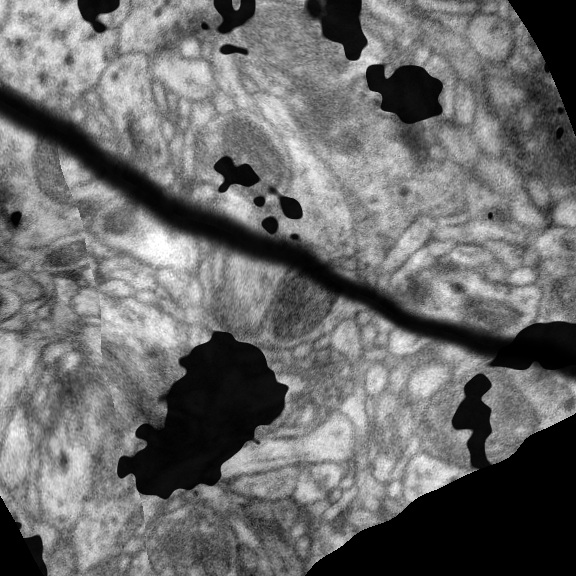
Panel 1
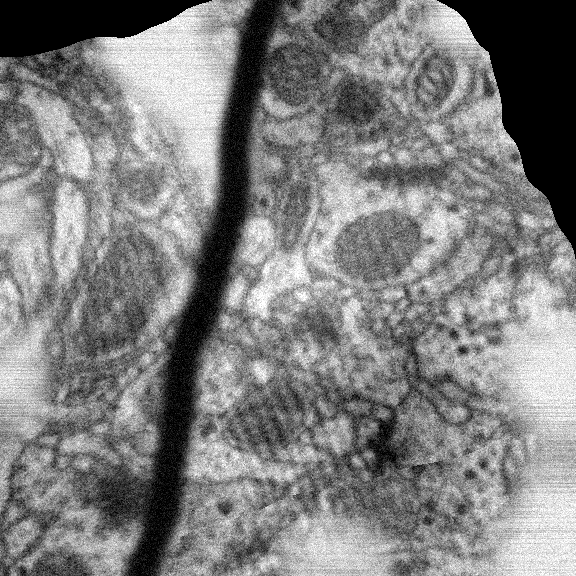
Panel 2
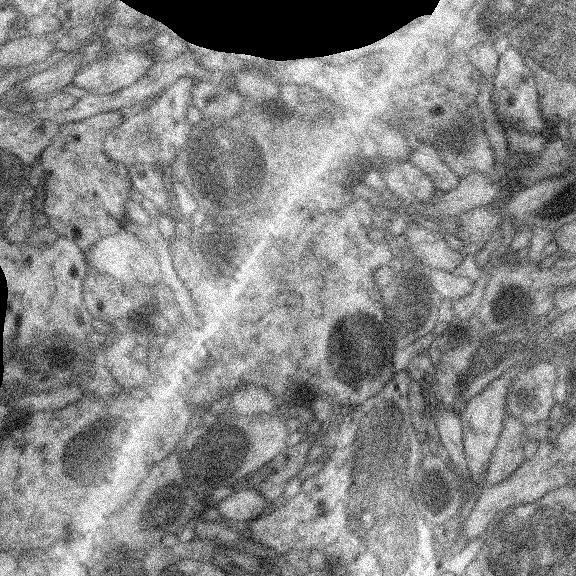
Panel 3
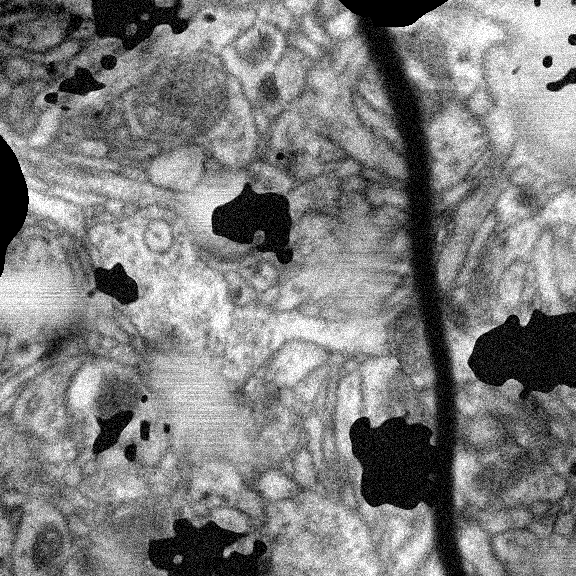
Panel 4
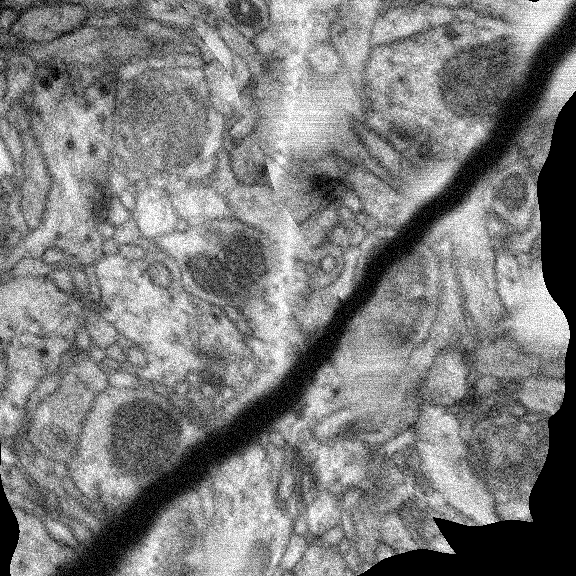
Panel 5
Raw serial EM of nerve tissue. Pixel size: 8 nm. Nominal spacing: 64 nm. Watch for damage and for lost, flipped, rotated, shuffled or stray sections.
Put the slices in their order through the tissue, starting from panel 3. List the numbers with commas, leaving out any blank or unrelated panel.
3, 1, 2, 5, 4

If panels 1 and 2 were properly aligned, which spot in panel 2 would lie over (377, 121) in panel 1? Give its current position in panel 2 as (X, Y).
(286, 523)

